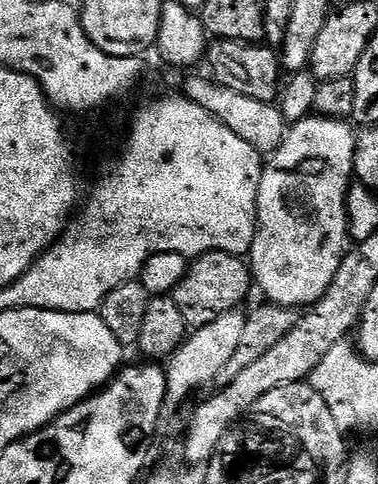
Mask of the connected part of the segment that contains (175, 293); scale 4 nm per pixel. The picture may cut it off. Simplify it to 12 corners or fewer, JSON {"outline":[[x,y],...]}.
{"outline":[[245,257],[196,258],[171,295],[190,330],[241,309]]}

